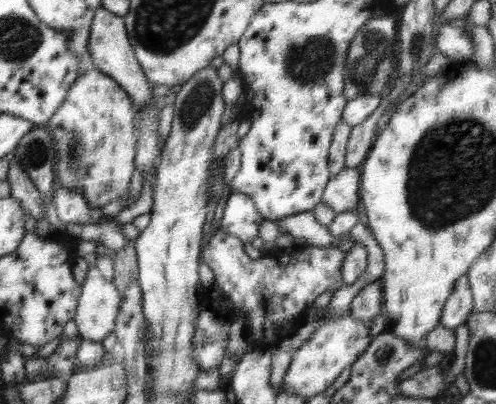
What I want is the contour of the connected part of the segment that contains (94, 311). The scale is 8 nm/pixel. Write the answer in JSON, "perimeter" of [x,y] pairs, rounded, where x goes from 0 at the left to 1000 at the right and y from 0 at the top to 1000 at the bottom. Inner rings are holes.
{"perimeter":[[[196,629],[192,651],[179,653],[169,700],[161,705],[163,723],[147,787],[161,837],[204,849],[216,827],[228,822],[244,748],[230,693],[230,634],[200,634]]]}

